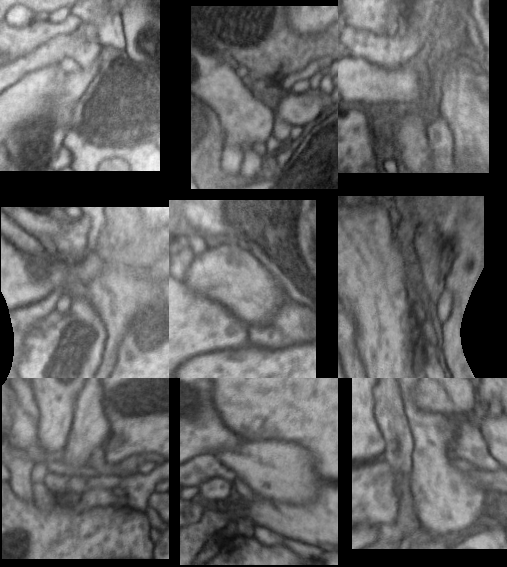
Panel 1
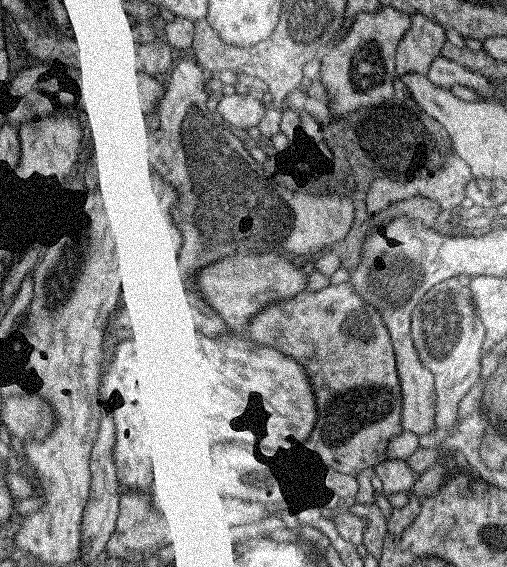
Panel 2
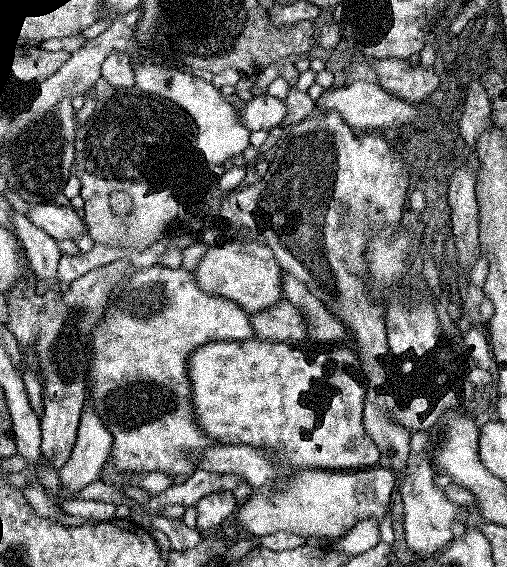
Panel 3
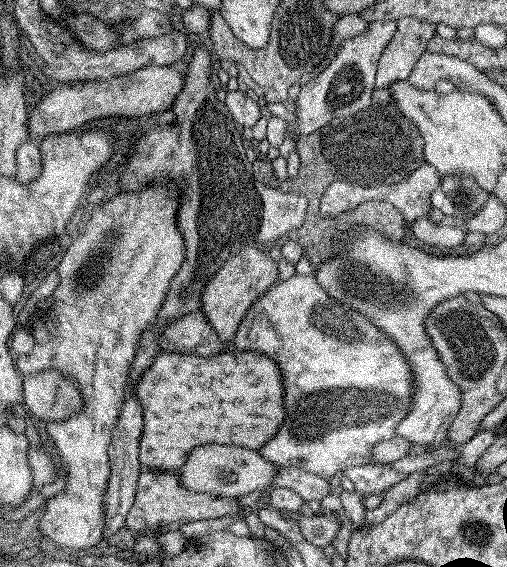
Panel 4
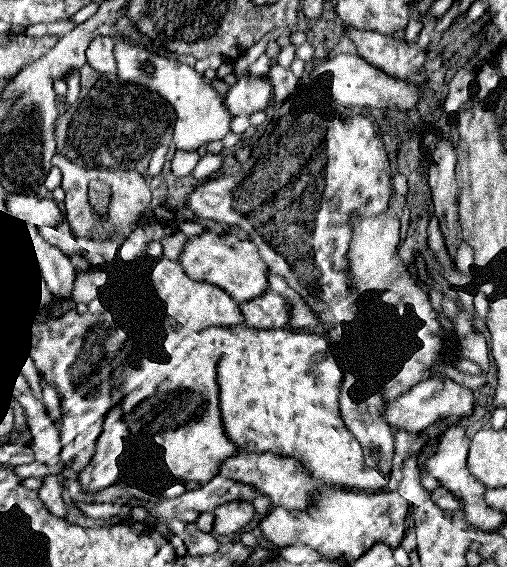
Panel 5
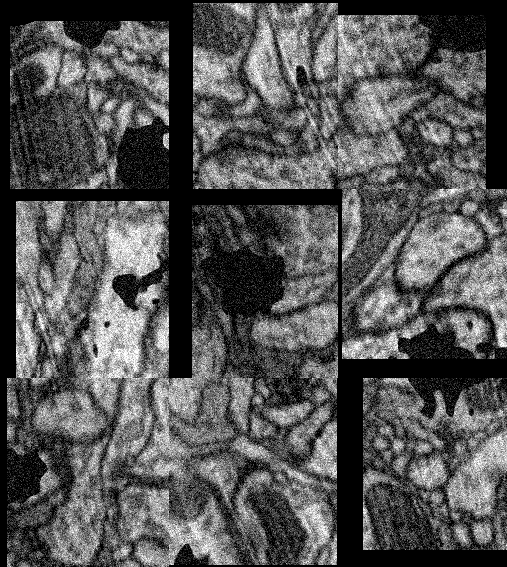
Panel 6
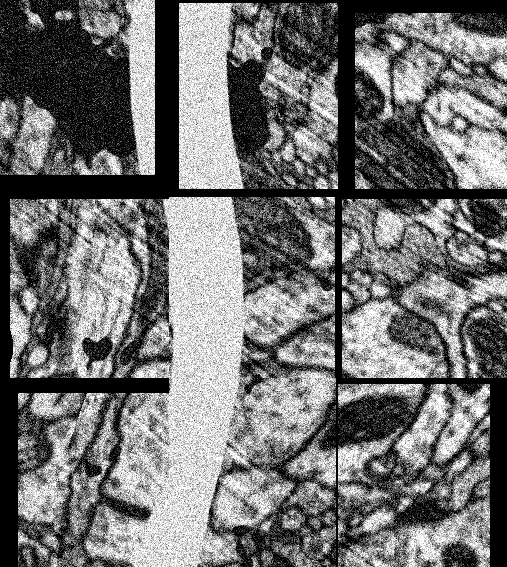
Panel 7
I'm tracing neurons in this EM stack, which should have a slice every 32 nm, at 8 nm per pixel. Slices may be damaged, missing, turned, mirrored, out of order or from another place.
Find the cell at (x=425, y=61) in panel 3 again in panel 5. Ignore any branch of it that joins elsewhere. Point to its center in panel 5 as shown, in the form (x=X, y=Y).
(x=413, y=30)

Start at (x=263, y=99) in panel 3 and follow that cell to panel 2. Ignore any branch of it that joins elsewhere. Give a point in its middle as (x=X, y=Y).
(x=241, y=112)

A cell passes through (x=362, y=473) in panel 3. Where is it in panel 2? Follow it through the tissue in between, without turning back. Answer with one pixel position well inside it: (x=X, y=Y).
(x=137, y=534)

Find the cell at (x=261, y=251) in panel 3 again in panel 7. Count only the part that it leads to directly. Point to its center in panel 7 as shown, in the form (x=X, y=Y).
(x=275, y=311)

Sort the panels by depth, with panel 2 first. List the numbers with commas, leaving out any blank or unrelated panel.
2, 4, 7, 1, 6, 5, 3

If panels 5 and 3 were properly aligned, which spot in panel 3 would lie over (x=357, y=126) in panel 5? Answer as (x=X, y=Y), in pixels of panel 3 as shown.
(x=370, y=143)

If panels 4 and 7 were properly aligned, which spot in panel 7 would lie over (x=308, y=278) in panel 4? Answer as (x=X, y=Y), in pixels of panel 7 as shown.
(x=383, y=301)

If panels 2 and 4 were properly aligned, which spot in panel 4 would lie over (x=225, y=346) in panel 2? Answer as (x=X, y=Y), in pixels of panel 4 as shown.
(x=213, y=362)

